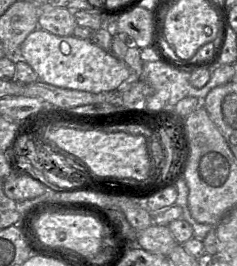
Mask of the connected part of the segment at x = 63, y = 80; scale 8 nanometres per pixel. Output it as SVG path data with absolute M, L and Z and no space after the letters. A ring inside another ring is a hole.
M35 29L23 41L18 56L36 72L38 80L56 87L100 93L115 91L132 78L132 72L110 51L105 51L90 39L59 36Z

